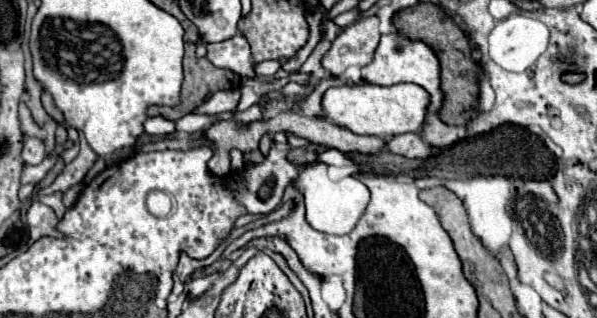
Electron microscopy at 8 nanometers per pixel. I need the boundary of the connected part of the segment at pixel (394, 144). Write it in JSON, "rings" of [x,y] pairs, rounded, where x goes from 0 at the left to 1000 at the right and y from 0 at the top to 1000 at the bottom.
{"rings":[[[678,418],[678,425],[655,431],[648,443],[648,475],[678,487],[685,500],[715,500],[725,487],[729,469],[722,456],[712,456],[712,443],[705,443],[702,418]]]}

